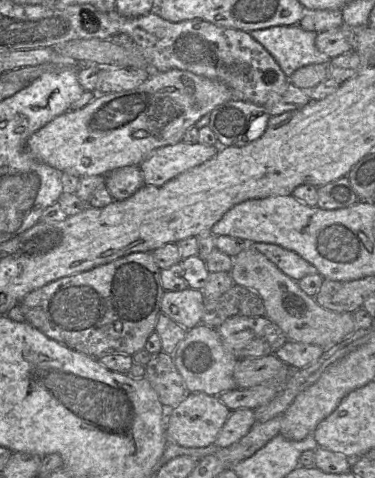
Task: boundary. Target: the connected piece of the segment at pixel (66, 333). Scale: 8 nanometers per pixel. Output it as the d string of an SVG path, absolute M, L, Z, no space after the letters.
M135 252L113 262L76 275L53 281L27 294L19 303L26 322L48 338L95 359L110 354L135 353L145 349L149 336L155 332L164 295L161 269L150 252Z

